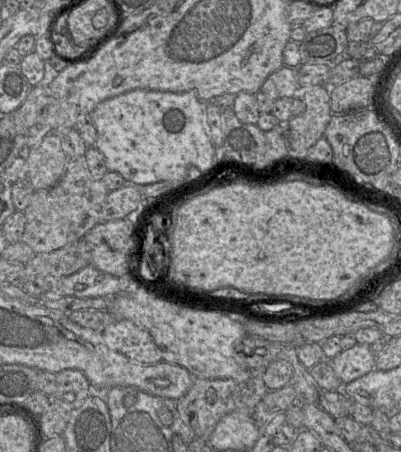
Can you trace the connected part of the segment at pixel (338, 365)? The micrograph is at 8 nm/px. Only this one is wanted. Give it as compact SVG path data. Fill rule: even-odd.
M355 345L332 359L331 366L341 380L348 384L375 369L376 357L369 345Z

